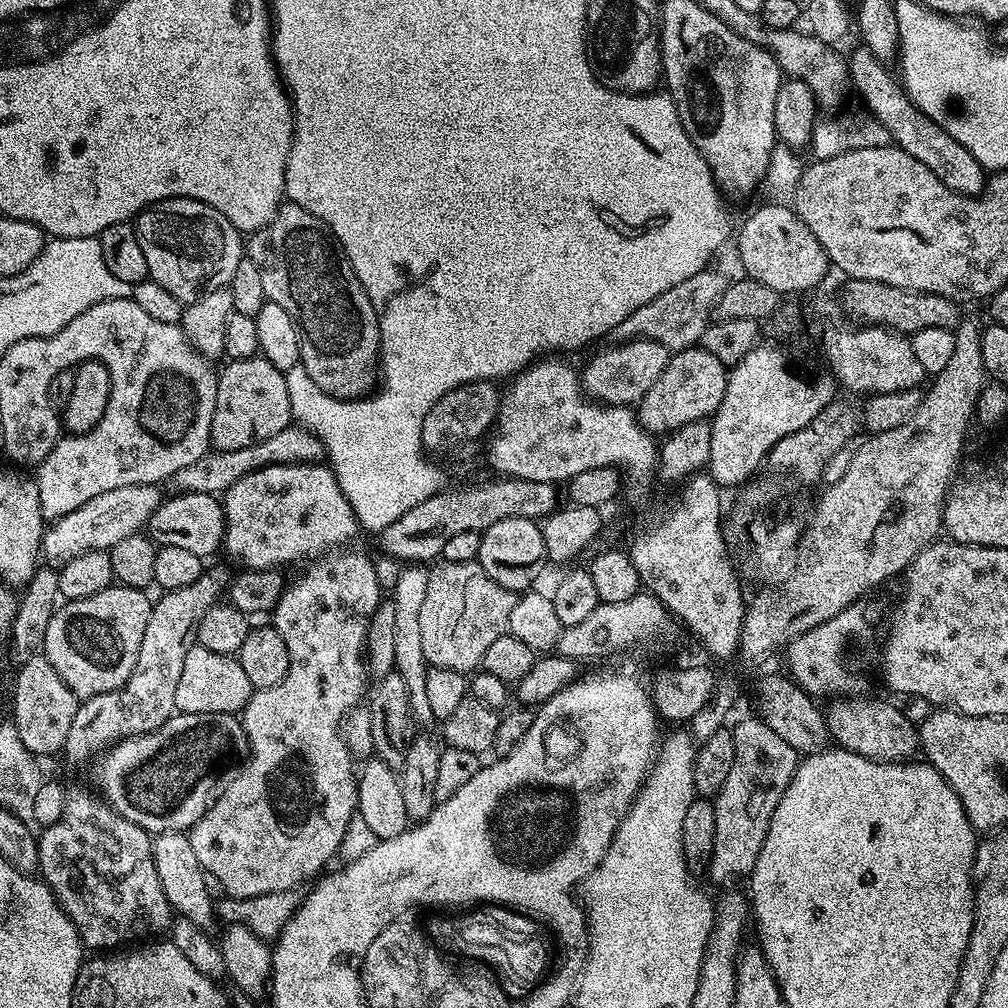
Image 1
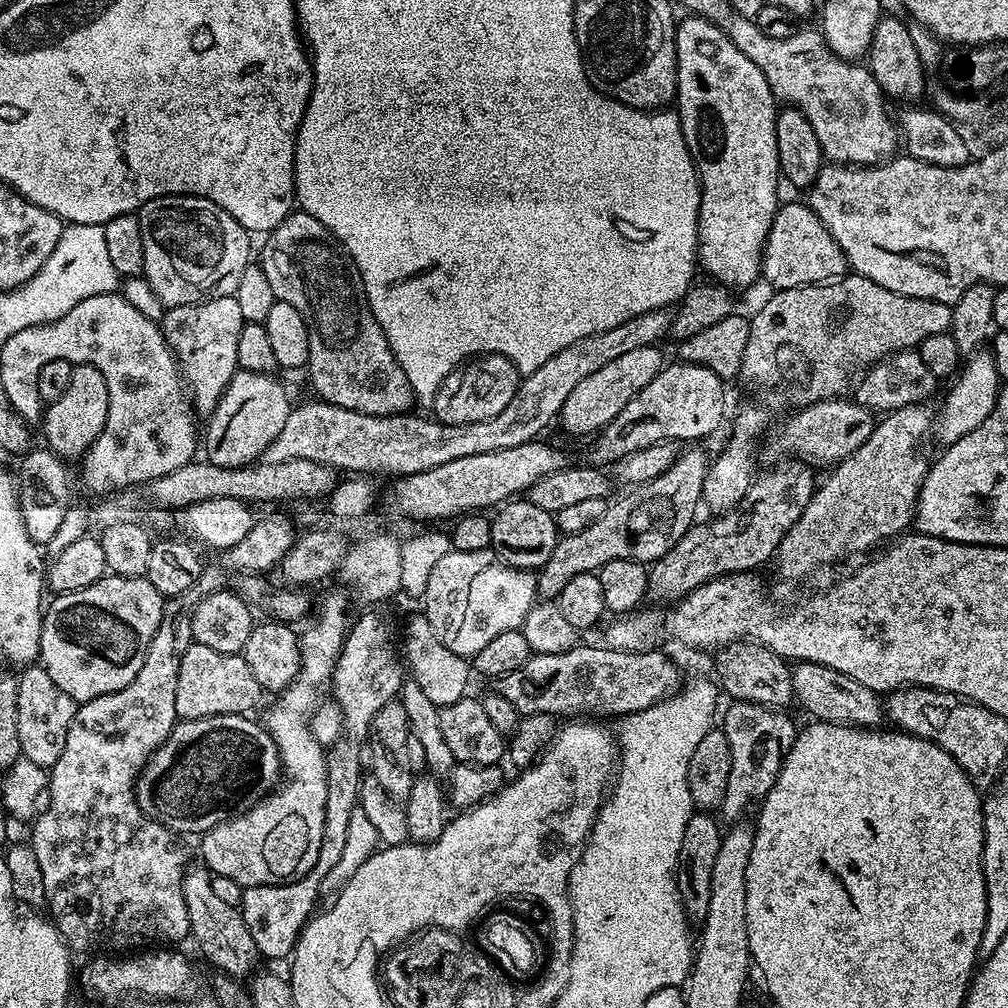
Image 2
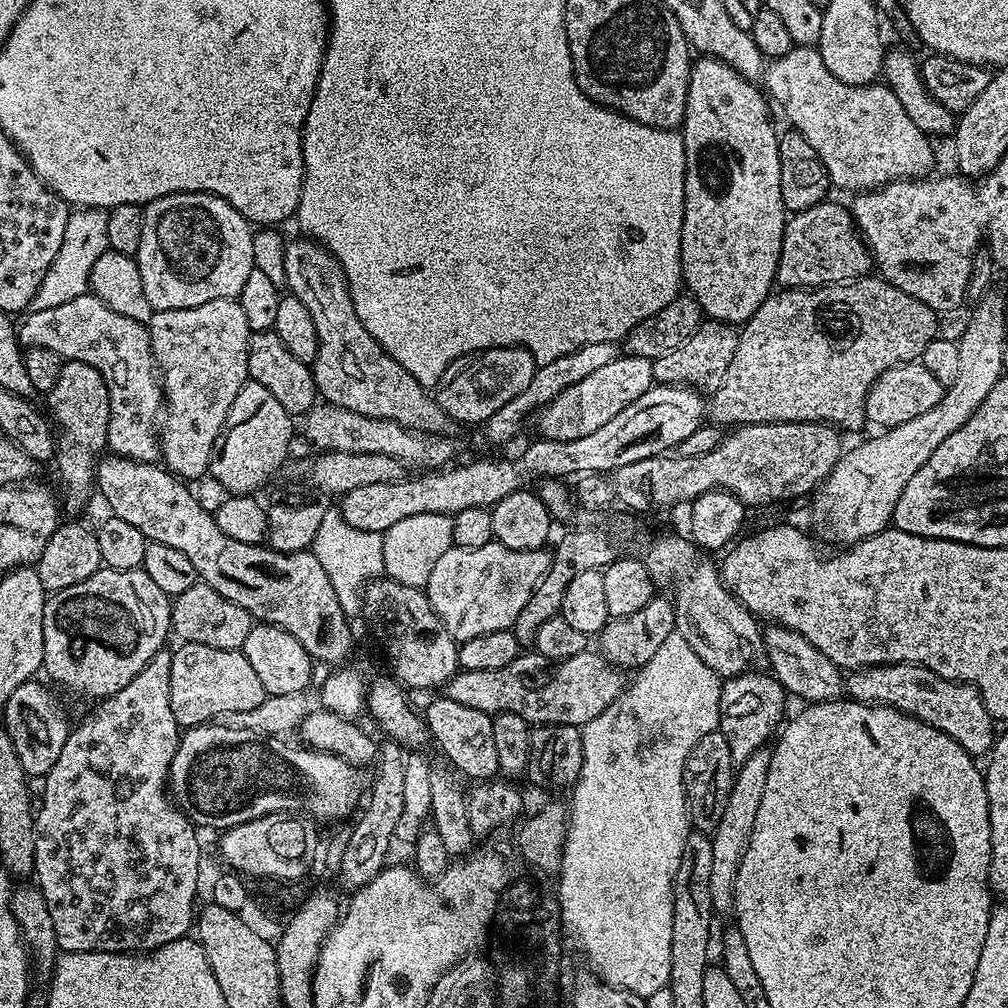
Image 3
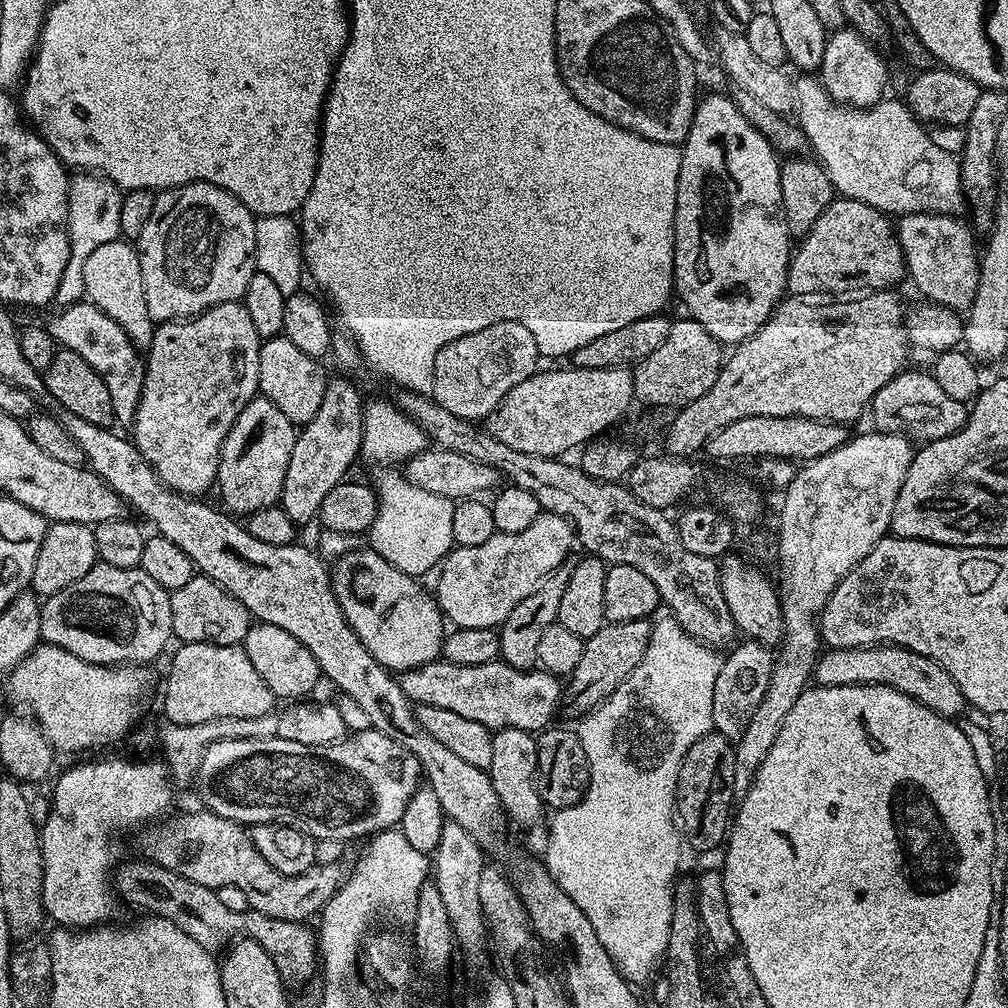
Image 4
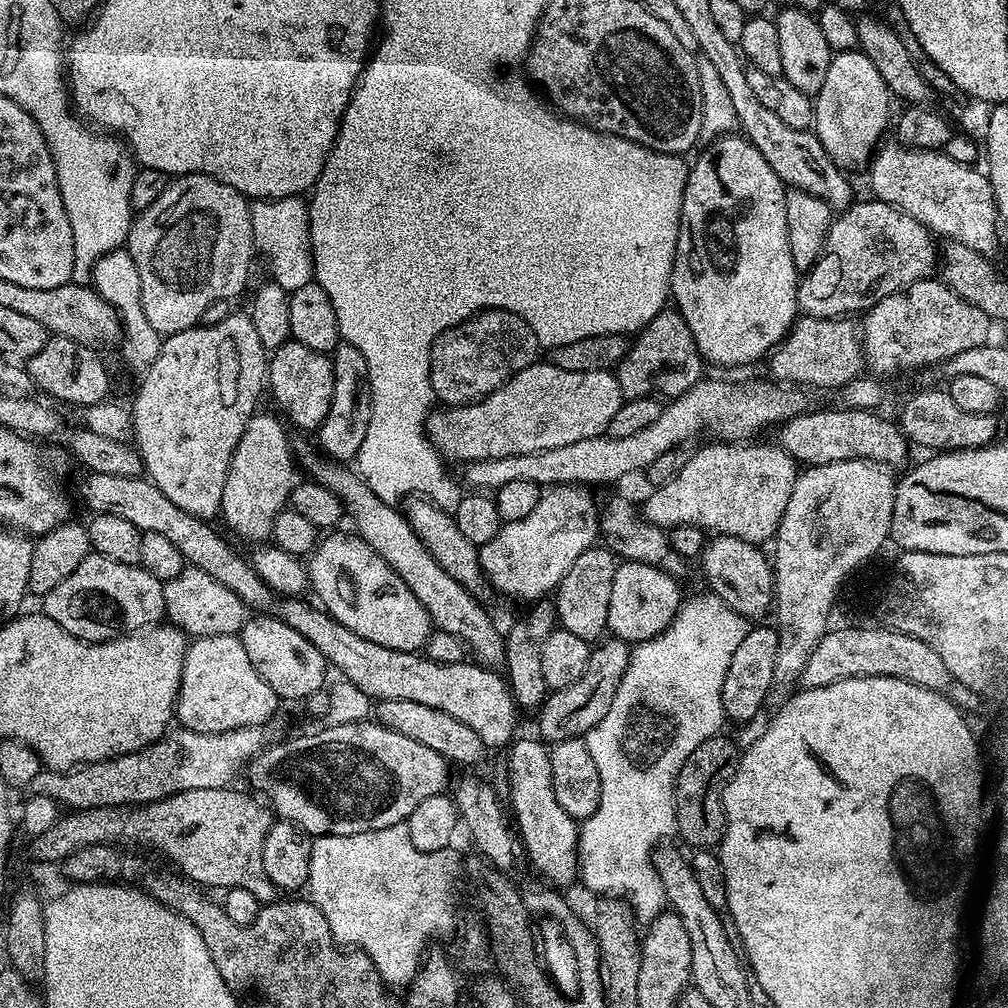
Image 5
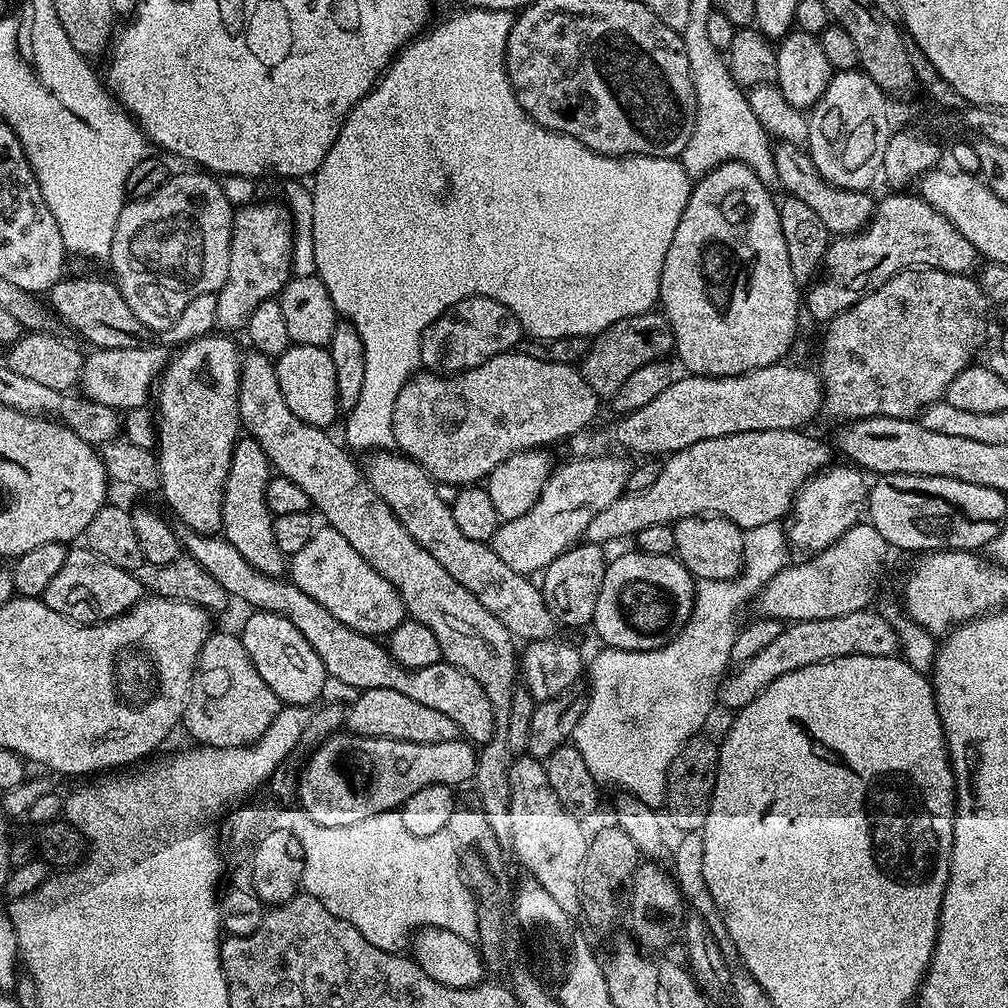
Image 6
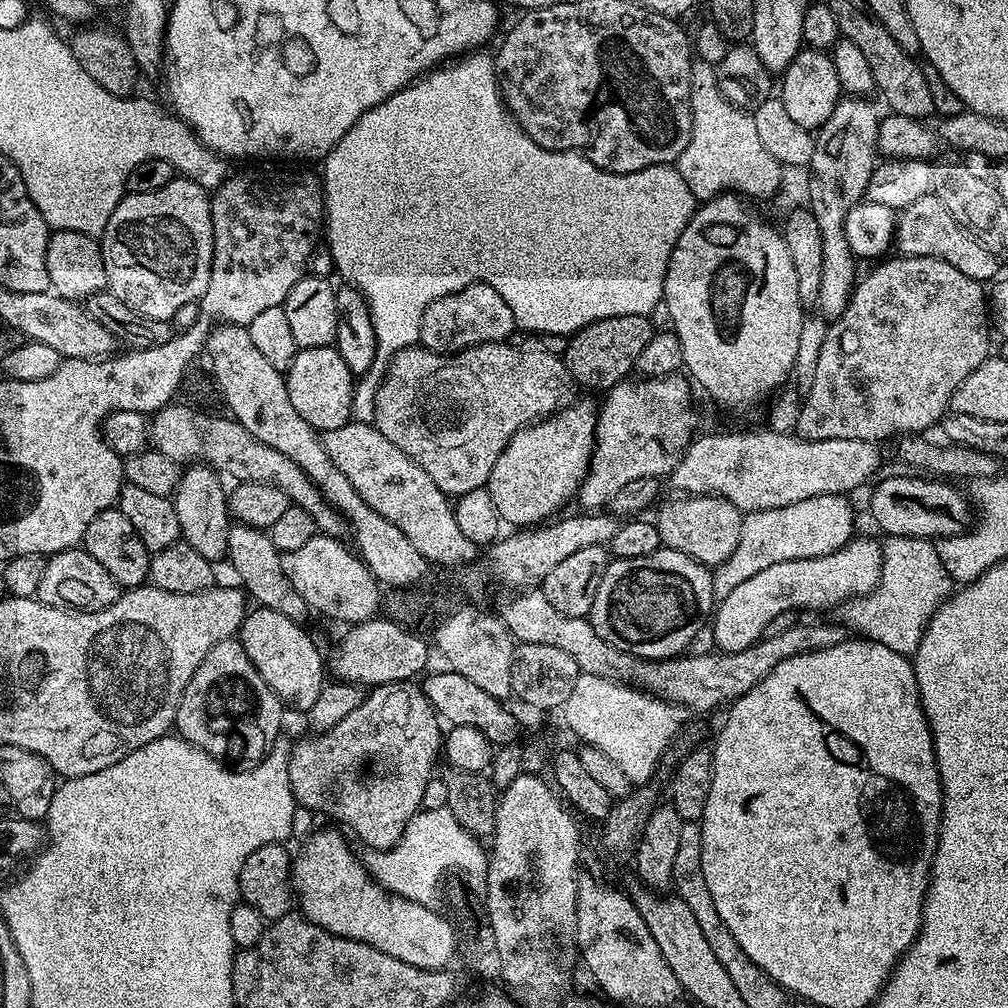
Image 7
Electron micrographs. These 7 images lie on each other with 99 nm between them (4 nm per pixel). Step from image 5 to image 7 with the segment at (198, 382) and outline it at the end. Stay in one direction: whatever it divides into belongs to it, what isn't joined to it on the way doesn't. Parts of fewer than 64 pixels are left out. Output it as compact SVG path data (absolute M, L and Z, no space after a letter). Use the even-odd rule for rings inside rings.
M188 466L181 471L180 484L174 493L181 537L194 546L202 558L213 562L223 561L228 555L230 513L226 488L220 485L219 479L221 477L207 466Z

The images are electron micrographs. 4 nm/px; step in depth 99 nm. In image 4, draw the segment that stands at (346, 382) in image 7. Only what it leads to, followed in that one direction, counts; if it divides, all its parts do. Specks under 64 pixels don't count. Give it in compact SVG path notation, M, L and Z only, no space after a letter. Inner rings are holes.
M283 334L269 336L260 345L258 354L258 389L259 395L265 396L290 422L297 426L309 424L318 414L318 406L322 406L322 398L328 389L329 373L324 373L324 368L317 357L310 354L302 354L290 338Z

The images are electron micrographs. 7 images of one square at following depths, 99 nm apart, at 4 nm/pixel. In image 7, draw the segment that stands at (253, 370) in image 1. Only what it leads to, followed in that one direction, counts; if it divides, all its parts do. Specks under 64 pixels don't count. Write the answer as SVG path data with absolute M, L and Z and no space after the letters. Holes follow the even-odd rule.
M233 523L228 530L226 560L227 563L232 563L237 578L241 580L239 583L242 585L243 591L251 599L253 596L259 607L278 610L278 614L286 614L286 618L297 622L307 621L310 609L306 598L302 598L302 594L298 594L298 590L294 590L290 578L286 578L286 570L282 570L282 553L276 549L274 542L270 542L265 529Z

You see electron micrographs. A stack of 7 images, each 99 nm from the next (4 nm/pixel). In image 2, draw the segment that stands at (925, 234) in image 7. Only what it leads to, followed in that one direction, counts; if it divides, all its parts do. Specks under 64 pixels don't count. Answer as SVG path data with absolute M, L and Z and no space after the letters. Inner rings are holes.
M781 203L764 243L764 257L760 263L763 279L769 280L773 289L799 288L802 284L826 284L839 280L849 271L848 259L842 254L838 242L822 226L818 214L807 203Z

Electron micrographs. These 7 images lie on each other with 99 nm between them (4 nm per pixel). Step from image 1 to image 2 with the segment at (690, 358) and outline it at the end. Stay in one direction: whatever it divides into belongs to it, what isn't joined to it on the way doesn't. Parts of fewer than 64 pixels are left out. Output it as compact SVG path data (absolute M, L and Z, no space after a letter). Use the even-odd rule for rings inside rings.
M669 363L661 368L660 373L637 396L630 398L630 402L626 402L622 414L618 414L618 418L614 418L600 429L598 435L593 439L597 440L593 442L592 449L588 452L587 463L589 465L610 466L618 458L624 458L626 454L634 454L634 450L646 450L646 446L654 446L654 442L663 440L700 442L703 436L712 436L719 430L720 423L724 420L725 381L720 380L718 374L714 374L714 370L706 366L675 363Z

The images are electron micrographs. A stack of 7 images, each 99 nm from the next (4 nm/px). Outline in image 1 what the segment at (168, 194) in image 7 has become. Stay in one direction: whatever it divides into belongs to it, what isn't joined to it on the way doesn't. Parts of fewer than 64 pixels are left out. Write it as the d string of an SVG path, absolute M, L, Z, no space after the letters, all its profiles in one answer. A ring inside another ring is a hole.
M176 196L172 200L151 204L135 217L134 223L142 254L146 254L150 279L168 290L184 306L193 304L214 290L229 287L234 278L234 270L238 270L238 262L246 256L246 244L239 230L225 216L218 214L214 206L192 200L188 196Z

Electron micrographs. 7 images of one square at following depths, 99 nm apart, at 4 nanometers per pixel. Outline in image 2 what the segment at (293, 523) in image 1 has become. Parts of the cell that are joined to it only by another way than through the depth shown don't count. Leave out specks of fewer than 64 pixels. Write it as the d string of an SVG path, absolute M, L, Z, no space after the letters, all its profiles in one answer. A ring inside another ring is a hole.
M328 592L318 600L310 619L303 625L304 632L302 628L299 633L298 674L294 682L273 699L276 701L268 712L266 727L278 748L283 783L262 797L253 808L203 833L201 840L204 841L200 844L203 867L222 878L234 878L243 889L288 884L301 879L318 859L323 823L326 822L327 758L326 748L316 740L309 721L332 683L335 664L350 627L347 612L348 600L340 592Z

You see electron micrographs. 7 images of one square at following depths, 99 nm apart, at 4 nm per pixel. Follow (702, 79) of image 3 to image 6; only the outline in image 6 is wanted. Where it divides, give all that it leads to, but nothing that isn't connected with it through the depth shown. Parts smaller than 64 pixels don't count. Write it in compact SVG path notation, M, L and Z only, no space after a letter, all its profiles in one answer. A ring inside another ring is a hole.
M729 160L726 164L719 164L714 170L710 170L705 176L699 177L693 183L692 193L686 202L686 210L682 210L682 218L678 222L678 230L674 230L674 239L670 242L670 250L666 250L666 262L662 262L662 278L660 279L660 299L659 307L662 309L664 317L668 319L668 325L672 328L672 342L675 355L680 355L680 360L685 364L687 371L694 376L738 376L750 371L756 371L762 367L770 367L772 364L779 364L785 359L787 352L792 348L792 339L796 336L796 319L802 316L802 292L794 282L794 274L790 274L790 254L786 254L786 238L782 238L782 222L780 221L780 209L777 197L772 197L769 185L760 181L758 174L750 170L750 166L739 164L737 160Z

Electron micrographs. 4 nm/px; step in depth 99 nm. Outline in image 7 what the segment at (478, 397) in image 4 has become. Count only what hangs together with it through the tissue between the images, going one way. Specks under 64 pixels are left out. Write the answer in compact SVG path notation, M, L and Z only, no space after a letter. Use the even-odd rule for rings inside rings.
M471 284L454 294L444 294L430 306L426 306L426 314L422 314L422 326L418 340L423 347L431 352L451 354L473 348L479 344L504 342L509 339L511 332L517 331L516 319L506 306L506 298L494 290L489 284Z

